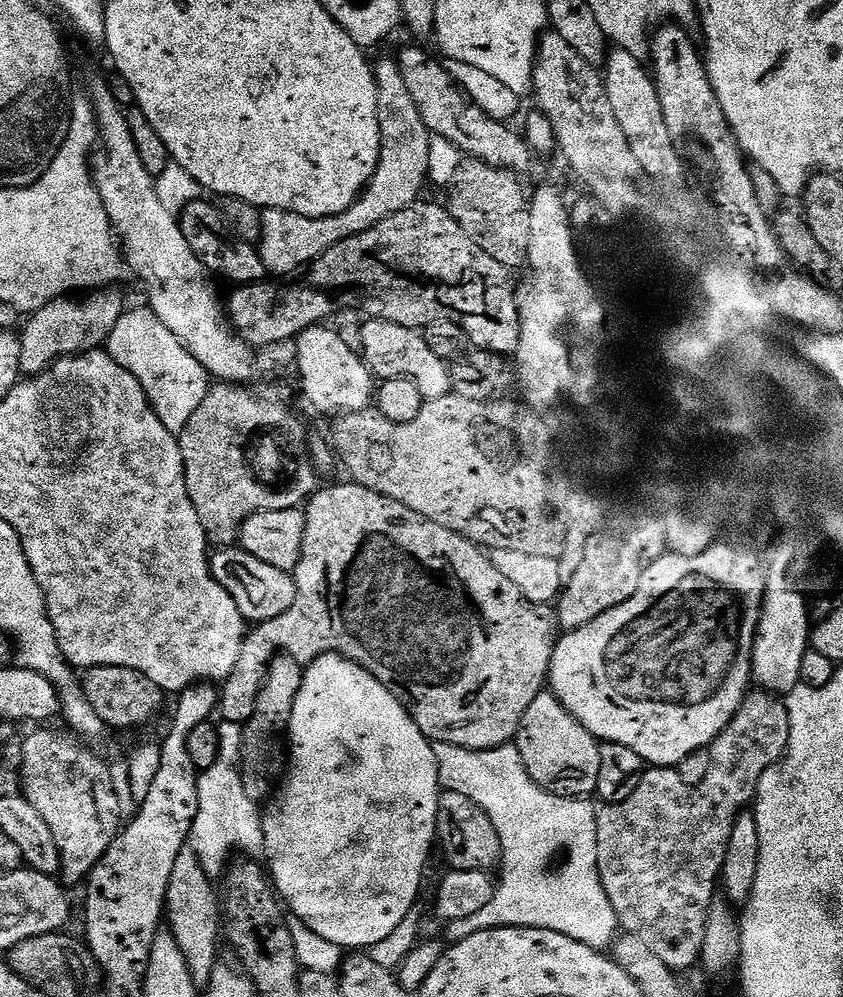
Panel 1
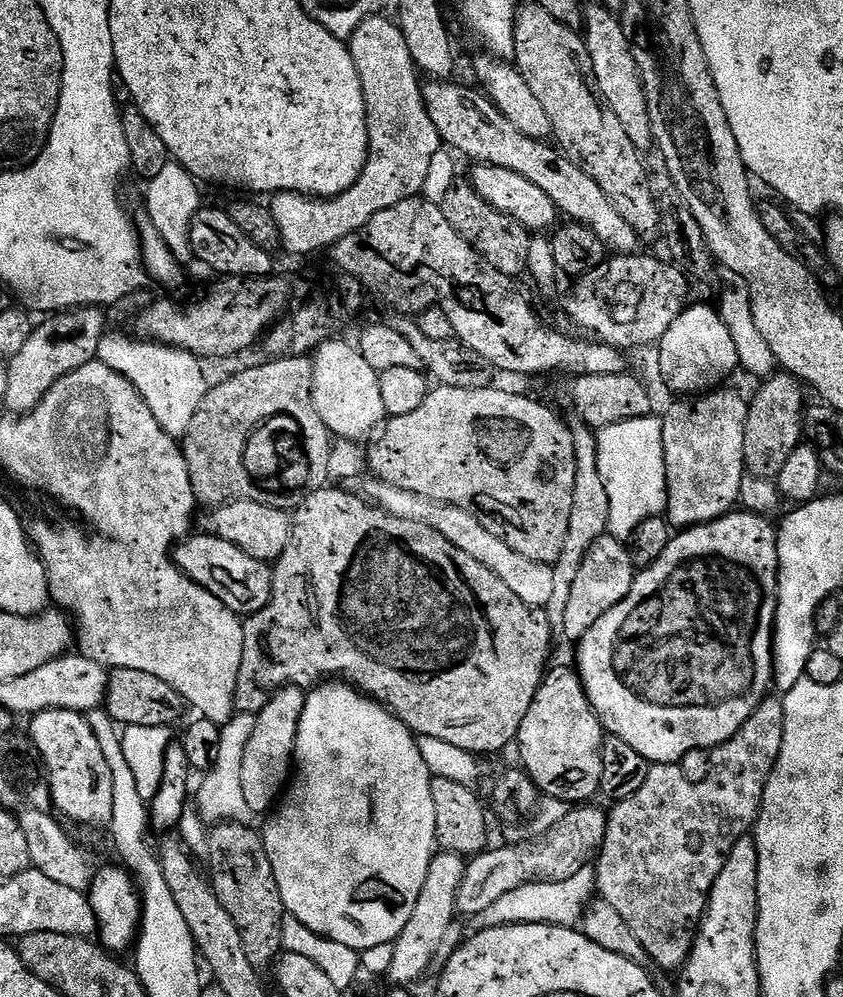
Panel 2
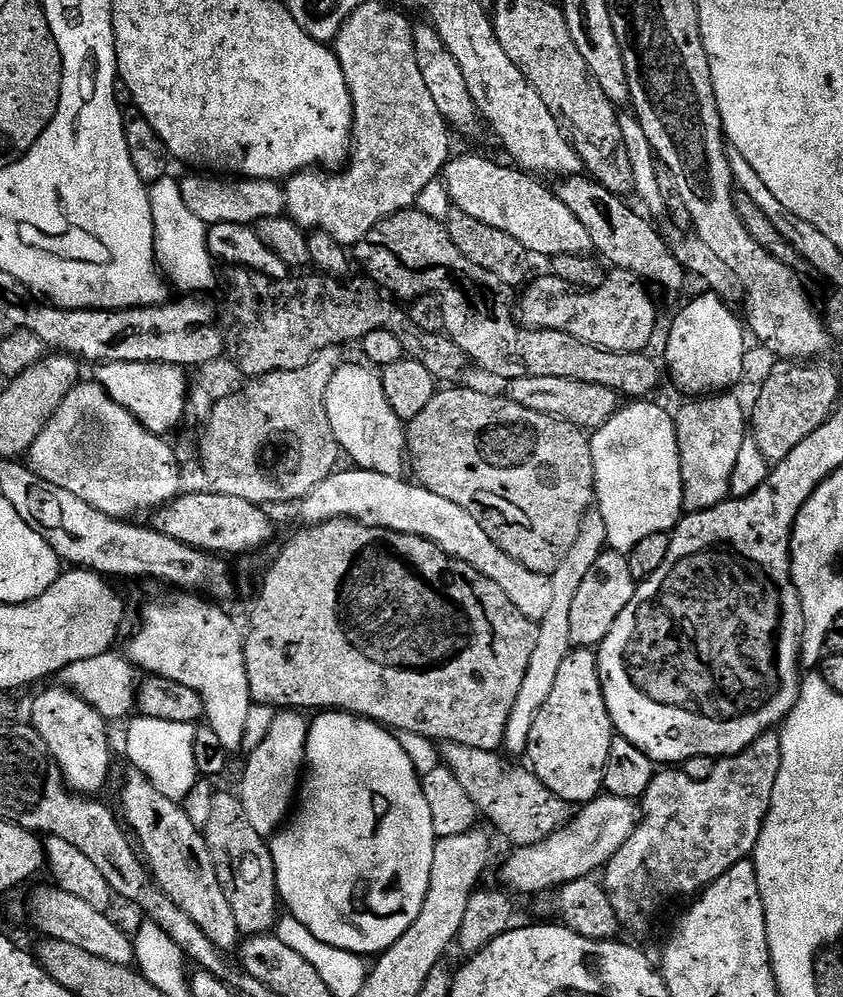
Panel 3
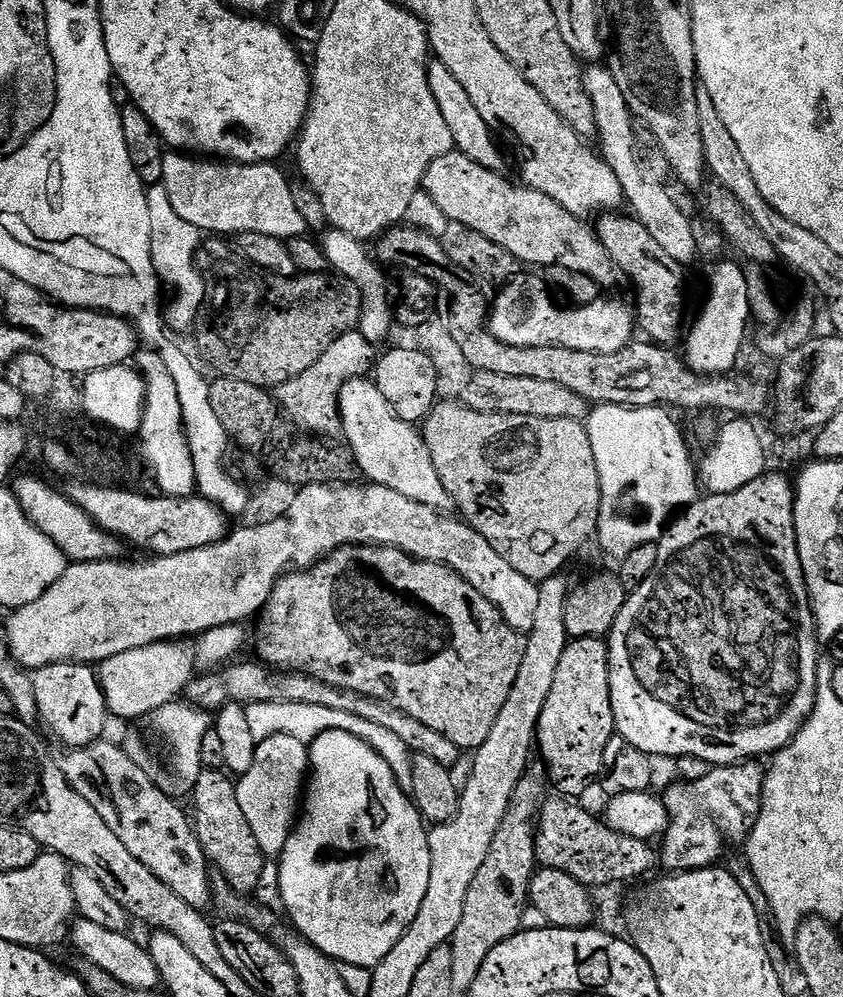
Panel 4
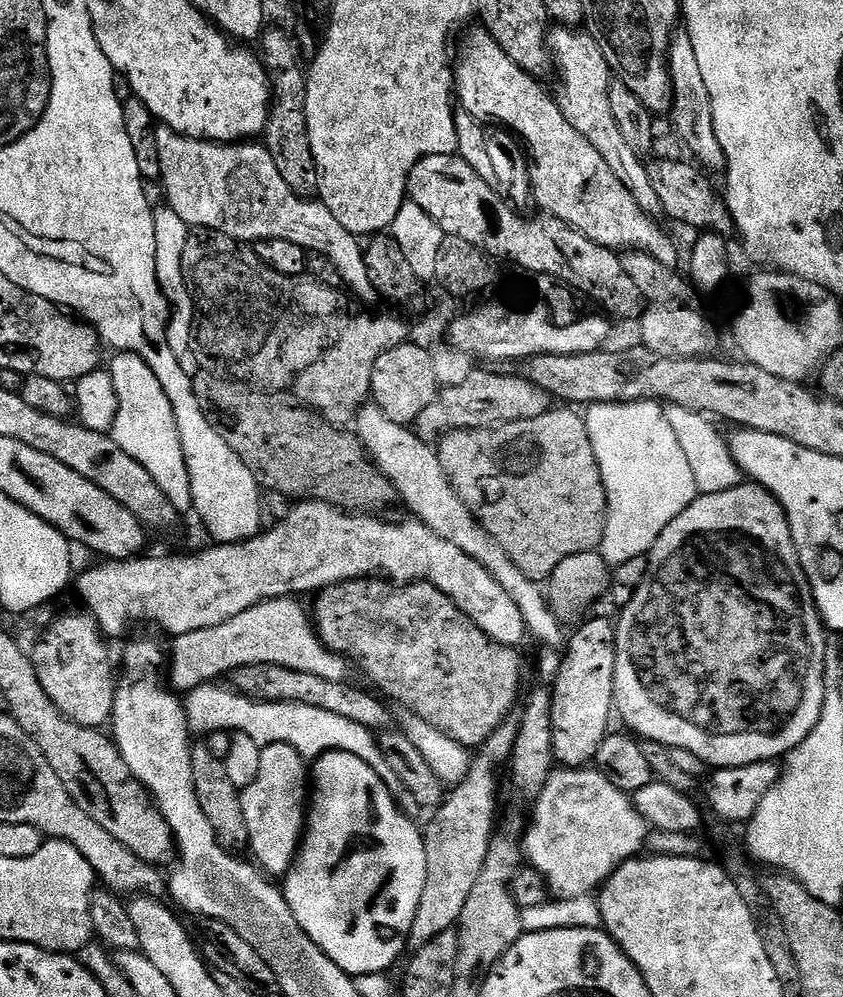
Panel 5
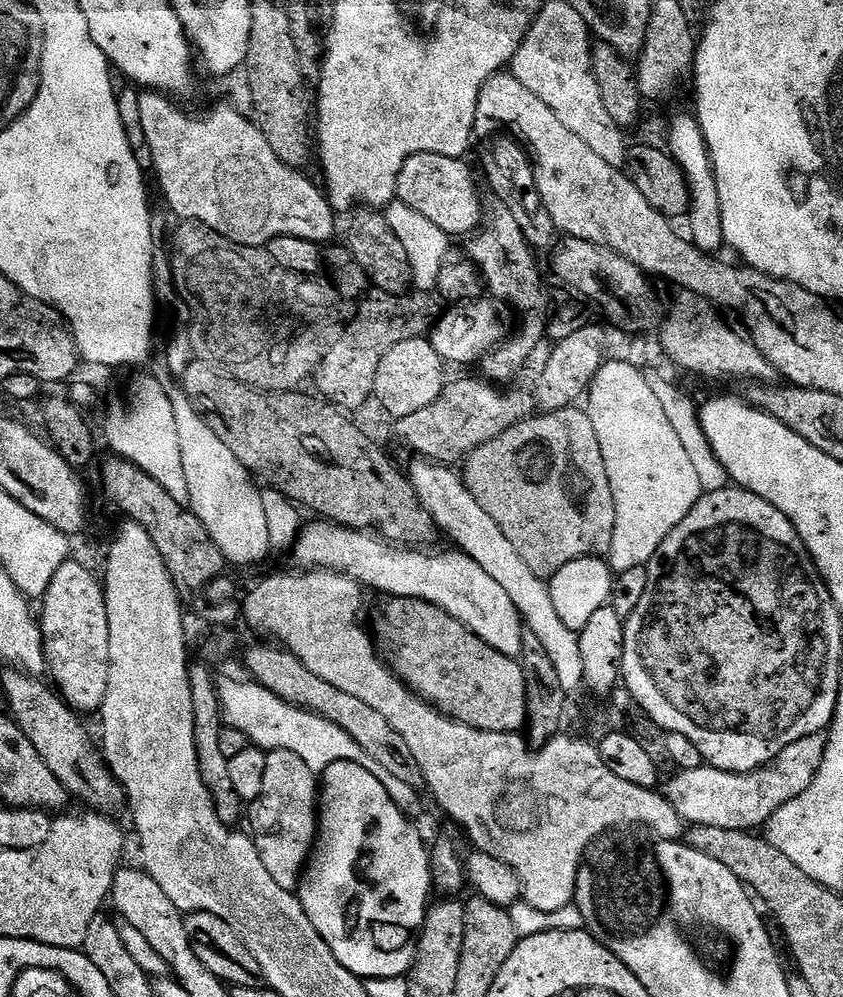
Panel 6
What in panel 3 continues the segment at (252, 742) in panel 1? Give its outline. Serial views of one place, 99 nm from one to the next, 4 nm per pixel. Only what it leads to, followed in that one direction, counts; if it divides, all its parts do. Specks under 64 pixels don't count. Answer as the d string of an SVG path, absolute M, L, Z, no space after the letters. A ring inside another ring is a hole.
M294 710L277 711L272 717L270 730L266 730L266 738L262 738L257 748L247 753L248 761L240 776L238 795L242 810L246 810L250 826L254 826L254 830L258 830L258 834L265 838L275 836L289 819L302 783L302 773L308 758L306 746L309 721L300 716L303 715Z

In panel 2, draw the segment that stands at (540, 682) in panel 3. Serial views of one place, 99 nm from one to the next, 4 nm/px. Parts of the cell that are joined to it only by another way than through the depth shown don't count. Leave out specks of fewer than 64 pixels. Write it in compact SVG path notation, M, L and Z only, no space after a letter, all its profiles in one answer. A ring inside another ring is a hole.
M576 426L572 428L572 437L574 438L574 458L576 459L576 478L574 480L574 510L570 510L570 530L566 530L566 546L562 546L562 554L558 558L558 562L552 565L554 570L554 594L550 598L546 609L553 629L563 629L564 619L566 618L566 605L570 603L570 590L574 586L574 578L578 578L578 570L582 570L582 562L586 558L586 554L590 550L590 546L594 546L594 542L598 542L598 538L602 538L608 531L608 519L610 518L610 498L606 495L606 486L602 486L602 474L598 474L598 450L596 449L597 433L587 426Z

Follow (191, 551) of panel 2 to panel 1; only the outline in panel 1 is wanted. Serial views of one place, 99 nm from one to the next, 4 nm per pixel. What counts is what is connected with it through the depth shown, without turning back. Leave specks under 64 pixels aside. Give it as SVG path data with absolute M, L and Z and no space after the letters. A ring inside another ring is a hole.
M224 546L213 551L210 563L212 577L222 585L226 594L230 594L230 598L234 598L238 610L245 618L271 618L286 614L286 610L294 604L296 581L293 573L278 570L278 566L266 566L266 562L254 558L254 554L239 546Z

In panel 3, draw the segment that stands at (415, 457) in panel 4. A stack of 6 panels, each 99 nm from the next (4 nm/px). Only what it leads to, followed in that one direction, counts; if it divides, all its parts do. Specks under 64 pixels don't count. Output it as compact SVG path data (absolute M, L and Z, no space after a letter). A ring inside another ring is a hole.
M341 363L340 369L326 386L324 401L326 418L330 418L330 430L334 430L341 453L345 457L348 455L355 467L387 476L400 476L406 468L408 450L405 421L390 410L380 376L372 373L375 371L371 367L360 364Z

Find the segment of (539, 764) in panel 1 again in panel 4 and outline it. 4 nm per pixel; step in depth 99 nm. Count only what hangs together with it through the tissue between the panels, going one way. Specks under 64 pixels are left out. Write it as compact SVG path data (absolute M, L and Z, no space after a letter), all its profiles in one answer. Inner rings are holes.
M598 636L569 639L562 662L558 662L558 674L554 674L554 686L550 686L550 698L546 698L546 706L542 706L536 727L538 756L540 754L547 779L556 783L557 793L568 798L579 797L576 795L599 777L606 742L610 742L615 732L608 645Z

